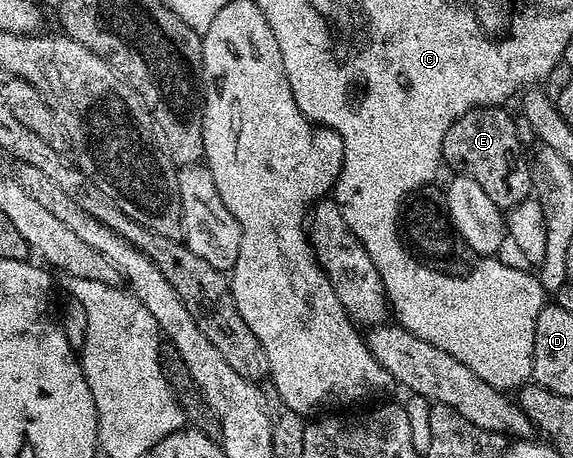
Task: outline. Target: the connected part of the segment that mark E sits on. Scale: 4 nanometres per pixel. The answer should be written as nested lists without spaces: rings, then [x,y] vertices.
[[[502,106],[476,107],[468,110],[462,117],[456,118],[454,124],[447,129],[443,136],[443,163],[454,169],[456,172],[465,174],[470,179],[478,180],[485,191],[492,190],[489,194],[490,200],[502,212],[507,212],[516,207],[522,200],[531,195],[532,174],[520,148],[518,128],[513,118]]]

